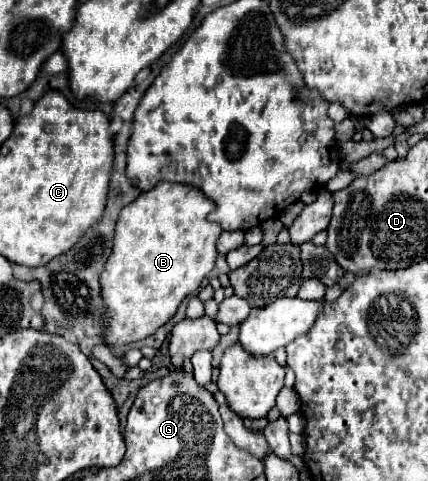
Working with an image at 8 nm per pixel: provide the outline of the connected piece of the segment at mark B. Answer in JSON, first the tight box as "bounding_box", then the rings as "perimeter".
{"bounding_box":[100,181,222,347],"perimeter":[[[160,181],[154,189],[142,193],[136,201],[132,201],[120,211],[112,257],[108,257],[100,273],[100,287],[104,295],[104,325],[106,325],[104,339],[108,345],[120,347],[152,335],[170,317],[174,317],[182,299],[194,293],[200,287],[202,279],[214,269],[214,261],[218,257],[216,241],[222,229],[220,225],[214,225],[212,221],[206,219],[212,209],[214,203],[208,201],[208,197],[200,195],[200,189],[190,185]]]}

